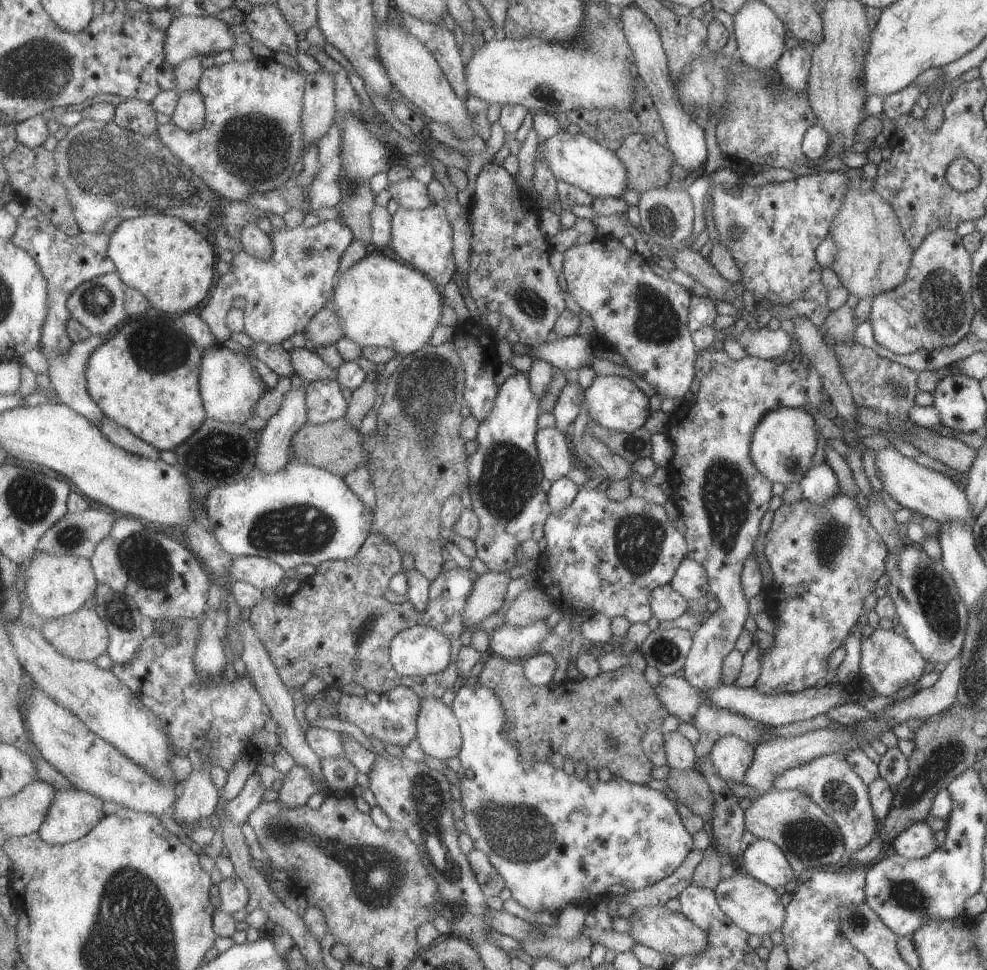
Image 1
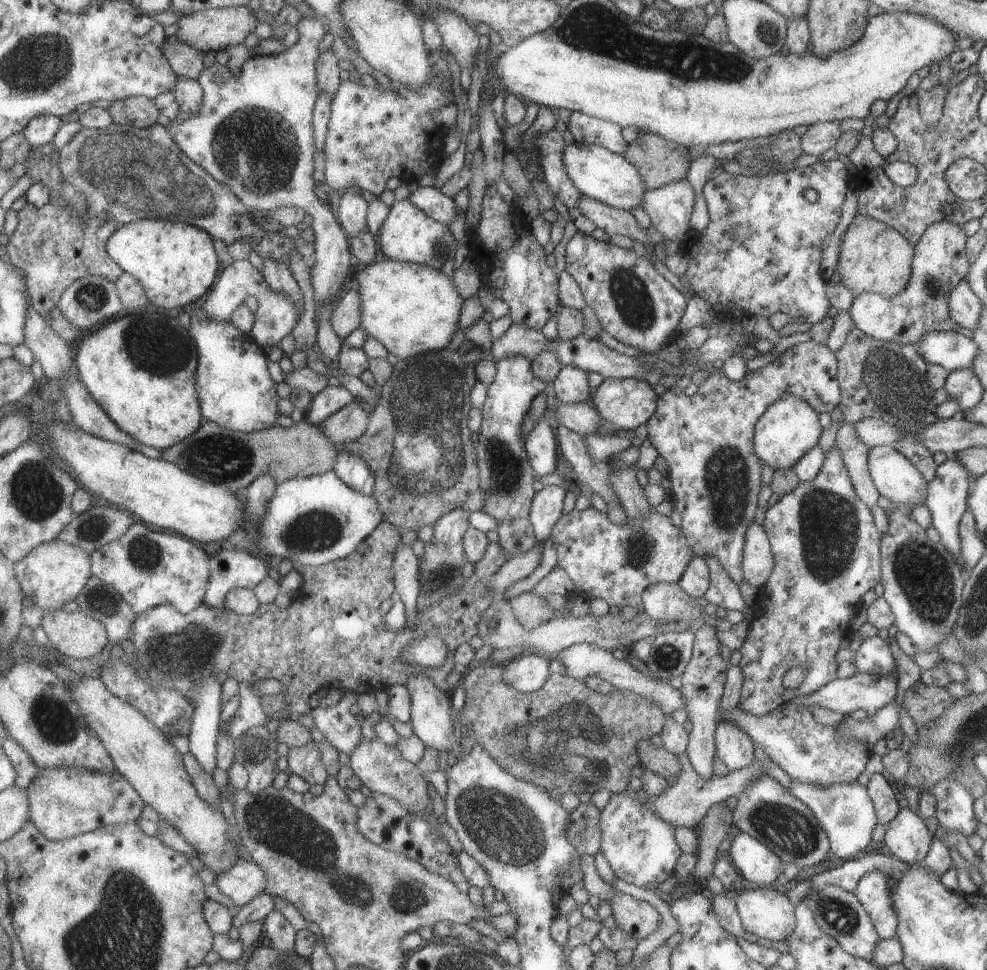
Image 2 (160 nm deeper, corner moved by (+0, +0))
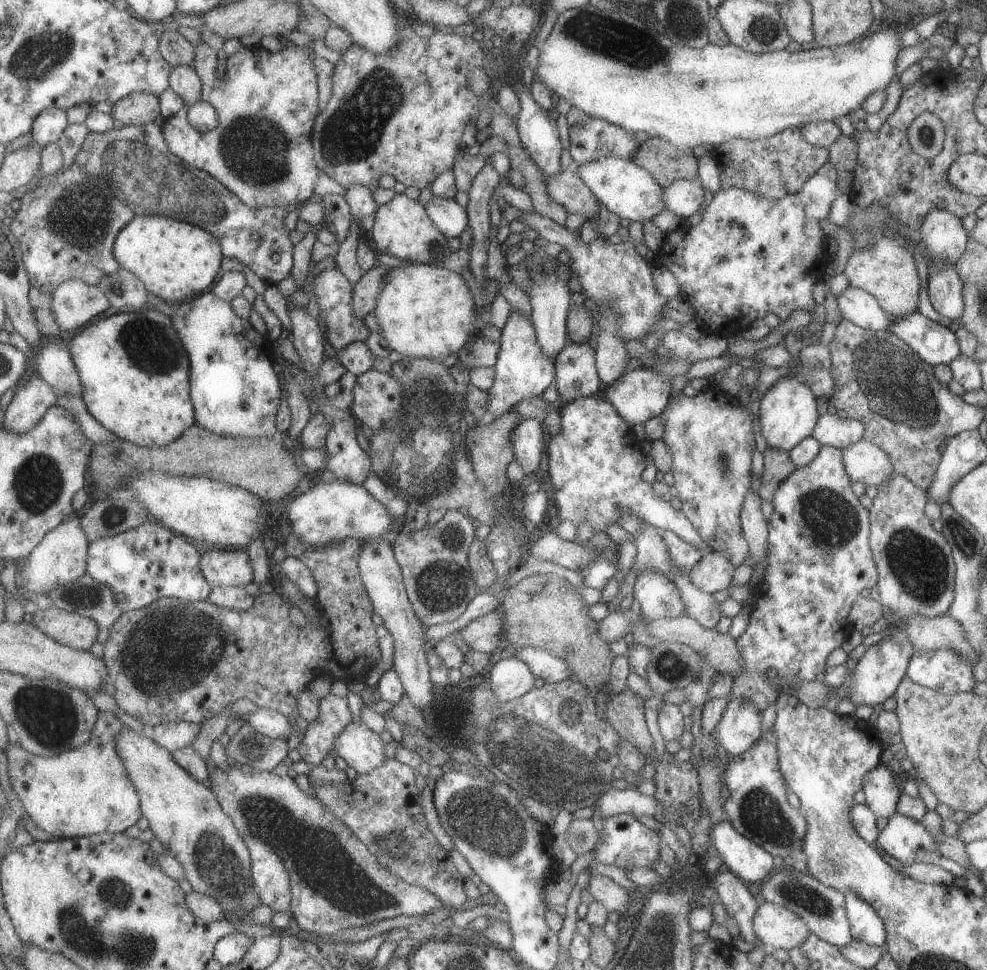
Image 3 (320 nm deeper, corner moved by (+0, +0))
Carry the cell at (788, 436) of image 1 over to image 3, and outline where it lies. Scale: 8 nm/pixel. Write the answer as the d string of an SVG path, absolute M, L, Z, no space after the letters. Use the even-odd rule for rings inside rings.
M787 375L779 377L766 390L759 401L760 433L766 440L766 446L780 451L788 451L795 443L809 437L817 422L815 409L816 396L806 384L795 377Z

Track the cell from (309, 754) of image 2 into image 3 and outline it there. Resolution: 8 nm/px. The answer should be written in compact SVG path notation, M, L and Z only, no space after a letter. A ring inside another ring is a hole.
M328 694L320 700L320 715L308 723L298 746L302 760L310 766L323 764L342 730L353 721L353 711L347 697Z

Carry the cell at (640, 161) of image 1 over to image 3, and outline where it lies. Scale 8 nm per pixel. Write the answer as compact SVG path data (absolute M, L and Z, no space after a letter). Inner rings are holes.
M649 137L637 147L631 159L644 168L662 189L677 179L697 177L697 156L692 149L679 150L659 137Z

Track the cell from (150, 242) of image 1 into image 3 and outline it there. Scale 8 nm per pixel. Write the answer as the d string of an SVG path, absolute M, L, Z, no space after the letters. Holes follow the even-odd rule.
M137 215L119 233L115 256L147 285L150 294L170 305L204 294L218 280L224 252L222 242L203 227L165 215Z

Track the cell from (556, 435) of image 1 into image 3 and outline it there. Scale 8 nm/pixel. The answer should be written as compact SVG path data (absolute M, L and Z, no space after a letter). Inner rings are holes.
M523 419L512 432L512 444L516 460L526 472L529 475L537 472L546 446L543 423L535 419Z

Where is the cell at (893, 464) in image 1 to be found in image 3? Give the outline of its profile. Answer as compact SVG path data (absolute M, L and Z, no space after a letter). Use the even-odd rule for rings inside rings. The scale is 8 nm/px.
M863 438L842 448L841 454L843 468L851 482L861 482L877 488L893 473L887 455Z

